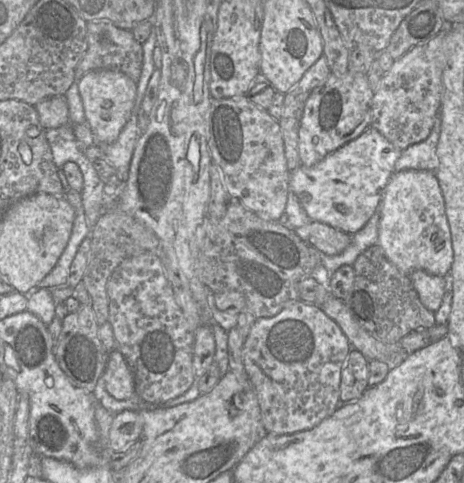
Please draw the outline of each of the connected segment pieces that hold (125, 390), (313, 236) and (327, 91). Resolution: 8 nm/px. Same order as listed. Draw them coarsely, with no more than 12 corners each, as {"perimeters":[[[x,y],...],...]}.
{"perimeters":[[[109,352],[102,374],[106,391],[117,400],[136,392],[124,356]],[[311,220],[295,229],[319,254],[343,252],[351,235]],[[330,72],[304,105],[300,165],[371,127],[366,73]]]}

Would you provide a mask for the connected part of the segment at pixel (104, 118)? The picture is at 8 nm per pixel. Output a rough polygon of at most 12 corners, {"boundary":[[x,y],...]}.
{"boundary":[[93,70],[78,81],[95,144],[115,142],[137,83]]}

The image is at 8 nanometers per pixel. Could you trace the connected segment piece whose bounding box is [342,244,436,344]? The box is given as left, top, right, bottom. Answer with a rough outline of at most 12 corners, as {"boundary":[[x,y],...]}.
{"boundary":[[378,244],[352,267],[342,301],[393,344],[436,324],[409,275]]}

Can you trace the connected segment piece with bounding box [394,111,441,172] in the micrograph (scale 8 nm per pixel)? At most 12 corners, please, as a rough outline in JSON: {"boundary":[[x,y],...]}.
{"boundary":[[438,112],[429,136],[402,151],[394,172],[438,167]]}

